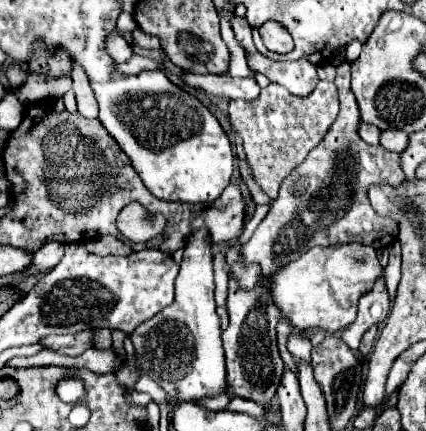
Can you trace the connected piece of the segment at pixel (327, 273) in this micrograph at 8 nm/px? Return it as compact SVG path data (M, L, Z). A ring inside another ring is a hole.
M339 244L327 248L311 248L301 258L281 266L271 276L265 276L259 264L245 266L241 262L233 262L227 268L227 274L235 278L237 284L241 284L241 288L245 290L265 286L271 294L273 304L277 304L283 318L295 328L325 328L329 332L337 332L347 328L355 320L357 300L373 288L375 280L383 274L383 268L373 246Z

